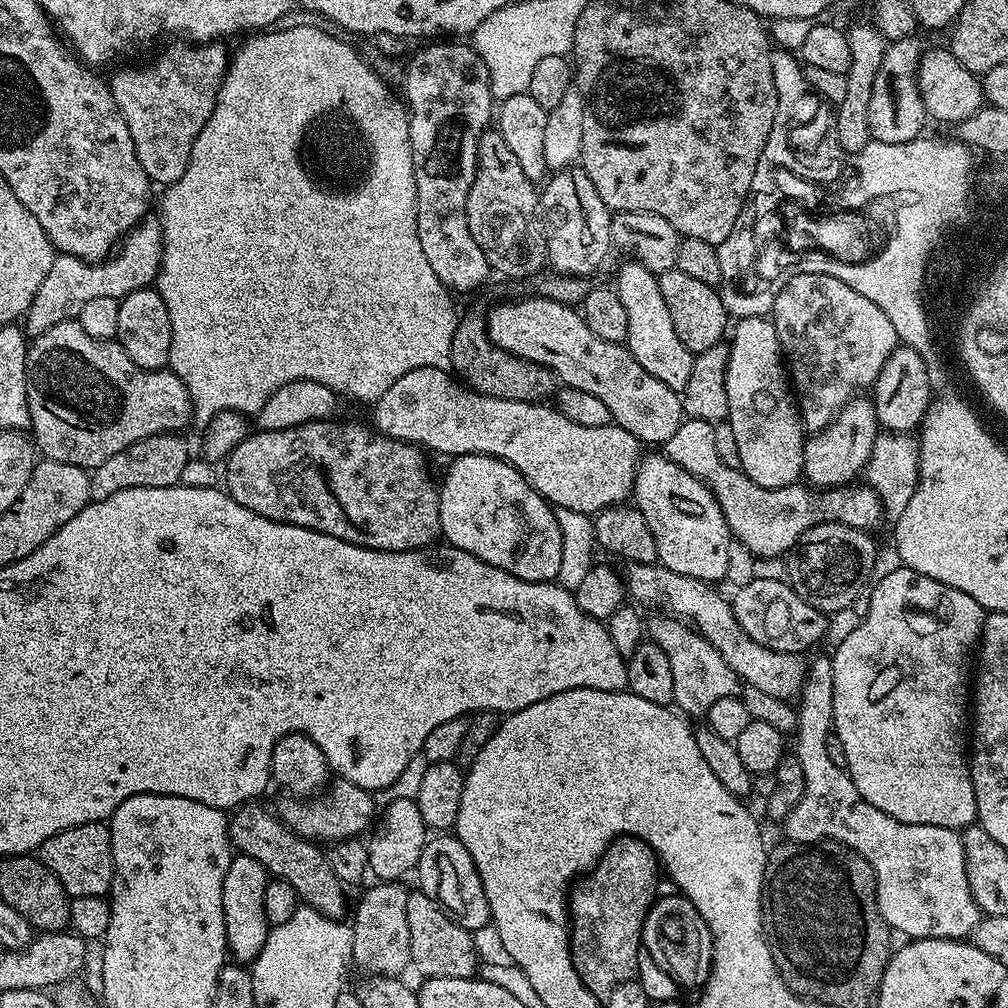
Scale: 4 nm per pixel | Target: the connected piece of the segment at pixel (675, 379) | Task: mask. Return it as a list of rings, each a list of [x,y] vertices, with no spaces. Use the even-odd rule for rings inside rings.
[[[635,262],[627,263],[617,270],[614,281],[618,298],[622,298],[622,306],[626,306],[626,347],[646,374],[654,374],[654,378],[658,378],[658,382],[666,382],[670,390],[683,393],[686,382],[690,382],[694,354],[682,346],[682,338],[678,338],[674,330],[674,321],[670,319],[670,310],[666,310],[657,273]]]

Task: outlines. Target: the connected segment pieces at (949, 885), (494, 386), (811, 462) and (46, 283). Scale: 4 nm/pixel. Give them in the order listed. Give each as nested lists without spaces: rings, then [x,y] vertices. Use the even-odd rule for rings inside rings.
[[[825,654],[825,656],[811,657],[804,684],[800,687],[796,714],[797,722],[800,726],[808,724],[808,756],[805,755],[803,757],[804,773],[806,774],[806,790],[802,794],[802,798],[798,798],[798,806],[794,806],[794,810],[790,810],[790,814],[782,822],[782,828],[784,828],[785,834],[788,835],[785,837],[791,843],[807,845],[817,844],[820,840],[836,840],[838,843],[846,845],[847,848],[854,849],[858,854],[862,854],[862,858],[866,858],[866,862],[870,862],[870,866],[876,875],[876,901],[878,902],[878,910],[893,933],[901,932],[904,938],[911,938],[913,940],[938,938],[939,940],[959,941],[961,938],[969,937],[978,926],[978,922],[982,918],[982,913],[970,894],[970,882],[966,878],[966,858],[964,857],[964,842],[961,833],[955,828],[898,822],[898,818],[890,818],[890,814],[882,814],[882,810],[878,810],[878,806],[870,806],[870,802],[866,802],[866,798],[862,798],[862,794],[858,794],[858,786],[854,786],[854,782],[849,778],[847,771],[830,762],[829,755],[826,754],[826,740],[828,734],[833,731],[832,719],[834,718],[834,666],[832,665],[831,655]]]
[[[483,315],[459,317],[452,343],[451,371],[467,387],[474,389],[475,392],[486,394],[490,398],[544,402],[555,393],[558,387],[558,381],[549,368],[543,368],[541,364],[523,360],[509,352],[499,351],[488,339],[486,320]]]
[[[854,398],[843,404],[840,412],[826,427],[809,435],[804,441],[803,479],[817,490],[838,488],[855,481],[855,476],[865,471],[872,456],[874,442],[882,429],[876,417],[876,406],[871,399]]]
[[[145,218],[119,245],[115,253],[116,260],[105,258],[99,262],[89,262],[57,254],[46,278],[42,278],[42,286],[38,286],[38,294],[34,294],[34,302],[30,302],[27,312],[22,317],[25,333],[35,338],[50,330],[50,326],[58,326],[58,322],[76,320],[82,306],[86,306],[86,302],[92,301],[93,298],[114,298],[121,301],[135,288],[155,285],[163,253],[164,239],[159,219]]]

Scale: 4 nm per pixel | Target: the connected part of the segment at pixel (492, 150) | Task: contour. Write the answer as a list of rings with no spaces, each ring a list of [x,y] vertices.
[[[485,130],[482,138],[478,142],[478,162],[476,163],[476,177],[468,191],[466,198],[466,218],[470,226],[470,234],[474,234],[474,242],[482,246],[482,254],[486,254],[486,262],[493,273],[501,272],[504,276],[532,276],[548,260],[548,239],[544,236],[544,229],[538,219],[538,188],[526,174],[522,174],[522,166],[518,163],[518,158],[514,158],[514,153],[510,151],[510,146],[506,146],[506,138],[498,130]]]

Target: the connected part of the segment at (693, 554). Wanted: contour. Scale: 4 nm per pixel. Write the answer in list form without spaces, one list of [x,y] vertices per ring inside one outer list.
[[[667,454],[645,455],[636,465],[631,499],[646,518],[646,526],[654,538],[656,559],[674,574],[717,582],[728,572],[734,537],[728,529],[720,503],[694,474],[678,466]]]

